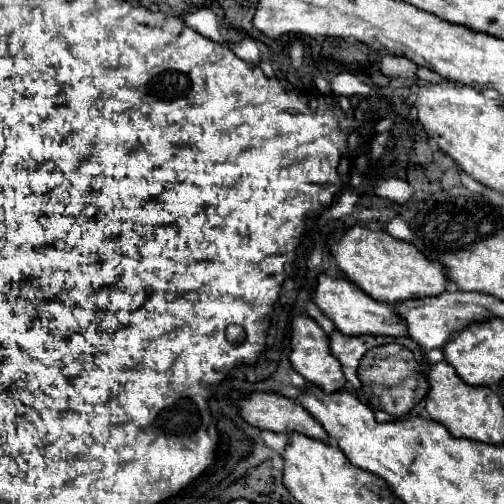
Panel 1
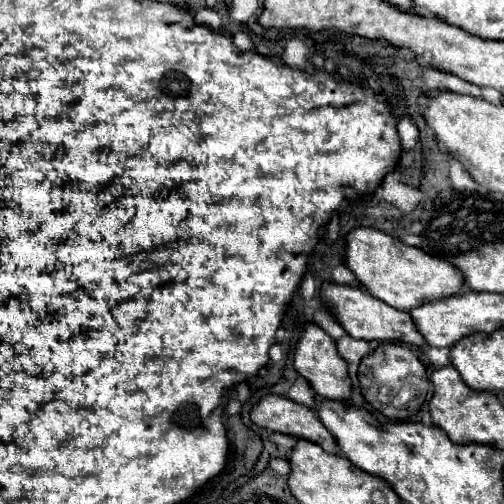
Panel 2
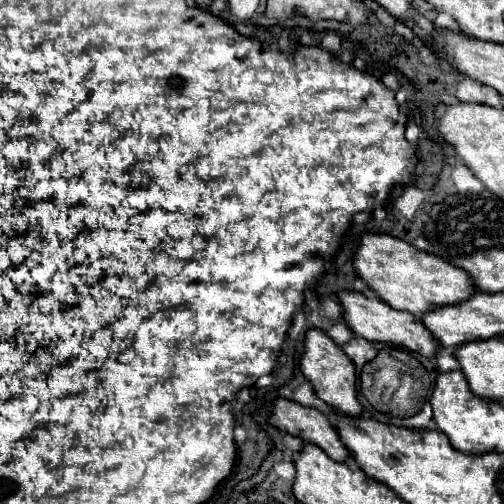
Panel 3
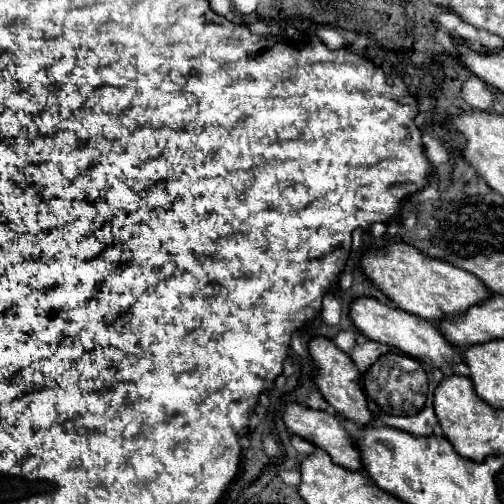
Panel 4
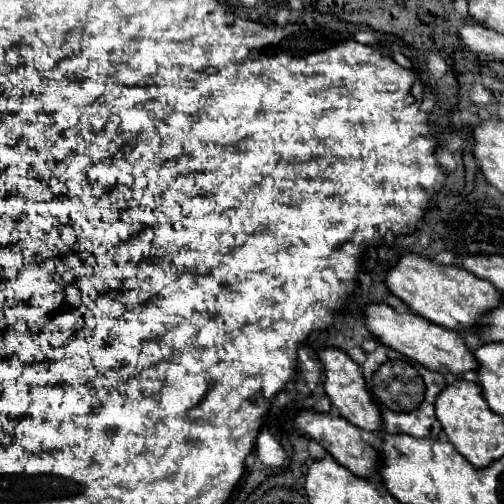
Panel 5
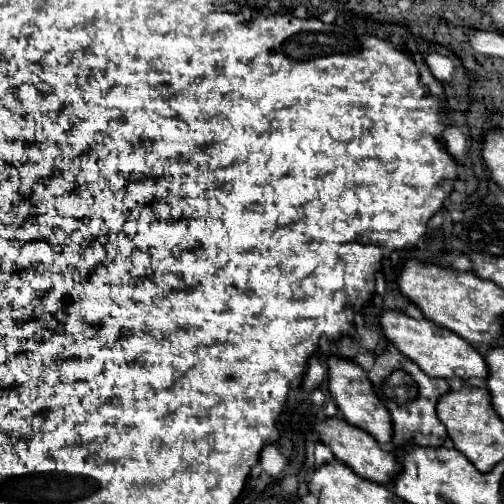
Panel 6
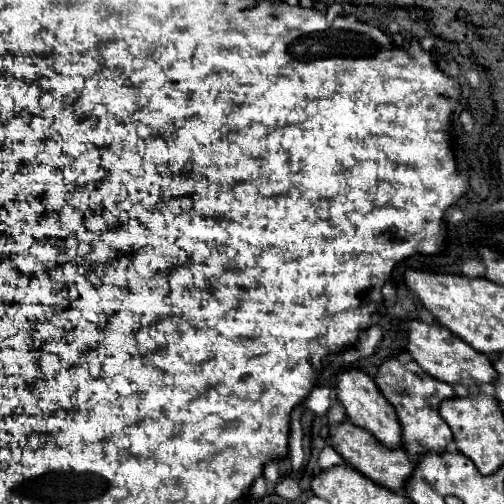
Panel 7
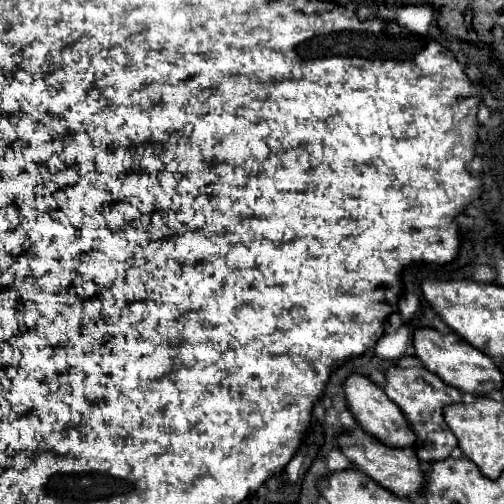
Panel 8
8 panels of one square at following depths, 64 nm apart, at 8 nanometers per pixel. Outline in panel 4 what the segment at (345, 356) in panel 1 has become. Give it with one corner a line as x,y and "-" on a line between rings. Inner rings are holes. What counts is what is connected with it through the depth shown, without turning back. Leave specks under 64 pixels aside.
368,340
364,346
354,346
354,350
350,352
350,358
354,360
354,364
360,368
363,375
378,360
380,352
388,352
388,348
384,348
384,344
380,342
372,342

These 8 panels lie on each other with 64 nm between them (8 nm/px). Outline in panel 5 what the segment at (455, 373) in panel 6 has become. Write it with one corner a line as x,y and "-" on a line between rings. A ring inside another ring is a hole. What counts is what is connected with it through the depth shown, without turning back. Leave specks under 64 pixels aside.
370,304
366,308
366,326
368,330
384,344
390,346
392,350
404,354
406,358
422,364
424,368
440,374
464,374
470,370
478,370
478,362
472,354
472,350
466,348
464,336
458,332
452,332
448,328
442,328
438,324
432,324
430,320
418,316
418,314
402,314
396,312
394,308
386,304

